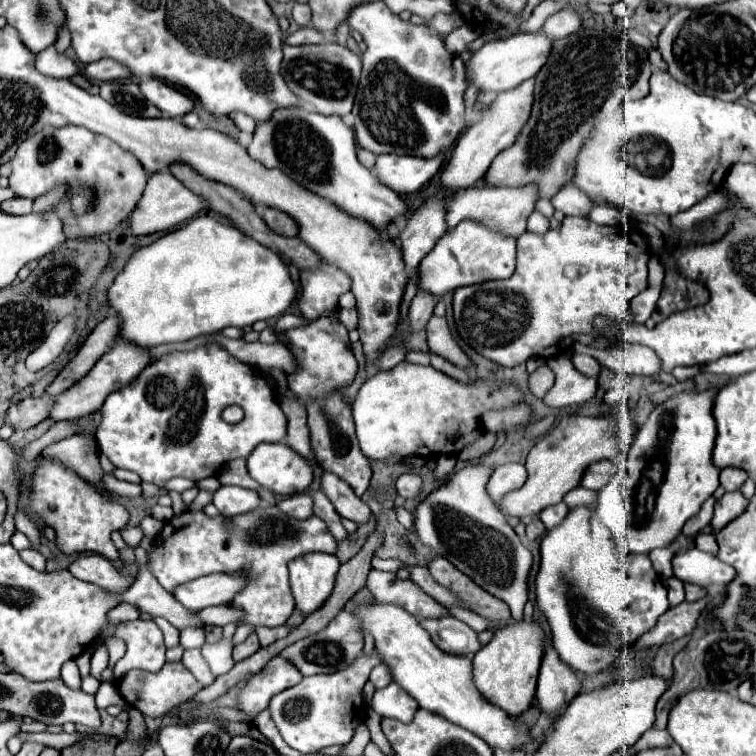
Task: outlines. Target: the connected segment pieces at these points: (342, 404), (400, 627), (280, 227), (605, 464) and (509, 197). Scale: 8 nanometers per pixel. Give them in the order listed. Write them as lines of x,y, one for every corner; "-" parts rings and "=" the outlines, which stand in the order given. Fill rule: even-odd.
331,394
327,398
313,400
307,406
309,414
309,432
311,432
311,450
315,454
315,460
321,464
323,470
337,474
339,478
347,480
347,484
355,490
357,496
363,496
363,492
369,486
371,480
371,466
369,460
361,454
357,436
355,436
355,424
351,418
351,410
341,394
=
371,602
363,608
357,608
355,614
363,620
363,632
371,632
375,638
375,648
383,656
383,662
391,668
393,680
409,692
417,704
425,710
431,710
449,722
473,732
485,740
491,748
501,748
505,752
523,748
529,744
531,728
519,722
513,716
507,716
505,710
487,702
473,682
473,662
467,656
455,656
439,650
431,636
419,628
415,616
405,612
395,604
=
267,208
265,214
263,214
263,220
267,222
267,226
269,226
273,232
277,232
277,234
281,234
281,236
297,236
297,234
299,234
297,222
295,222
289,214
285,214
285,212
281,212
281,210
=
601,460
599,464
593,464
583,480
581,480
581,486
589,488
589,490
601,490
605,484
609,484
609,480
617,474
617,466
611,462
611,460
=
527,184
521,188
495,188
495,186
483,186
483,188
469,188
465,192
459,192
455,200
447,206
447,226
455,228
461,220
471,218
483,222
483,226
491,230
499,230
507,236
519,238
525,230
527,216
535,210
535,204
539,200
539,188
537,184

